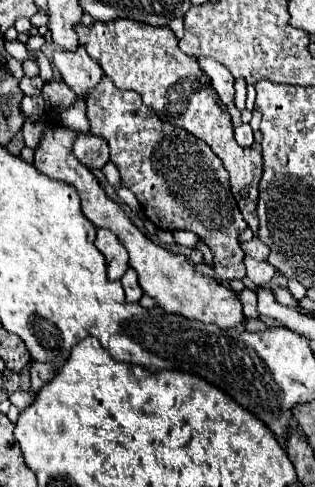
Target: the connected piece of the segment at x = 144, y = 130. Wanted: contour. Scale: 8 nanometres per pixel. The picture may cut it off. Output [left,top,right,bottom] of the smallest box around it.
[86,76,246,280]

